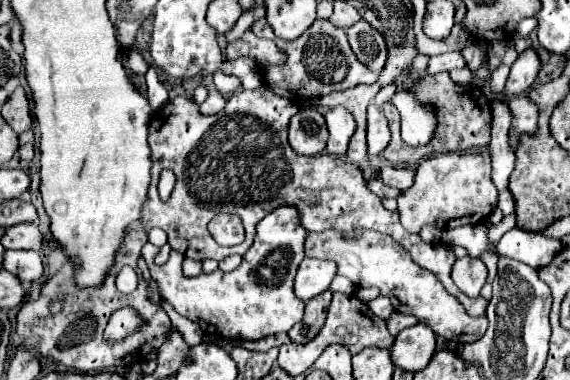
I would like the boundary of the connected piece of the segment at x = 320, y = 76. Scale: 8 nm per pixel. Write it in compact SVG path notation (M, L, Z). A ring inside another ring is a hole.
M258 19L252 25L252 31L262 38L270 39L276 43L287 55L287 60L282 67L274 67L264 73L266 85L270 85L276 93L282 93L290 99L314 99L322 97L334 91L344 91L360 83L374 83L376 75L370 73L358 59L354 59L354 53L348 45L346 31L340 27L334 27L328 19L316 19L310 29L306 29L298 39L294 41L282 41L278 39L266 19Z

